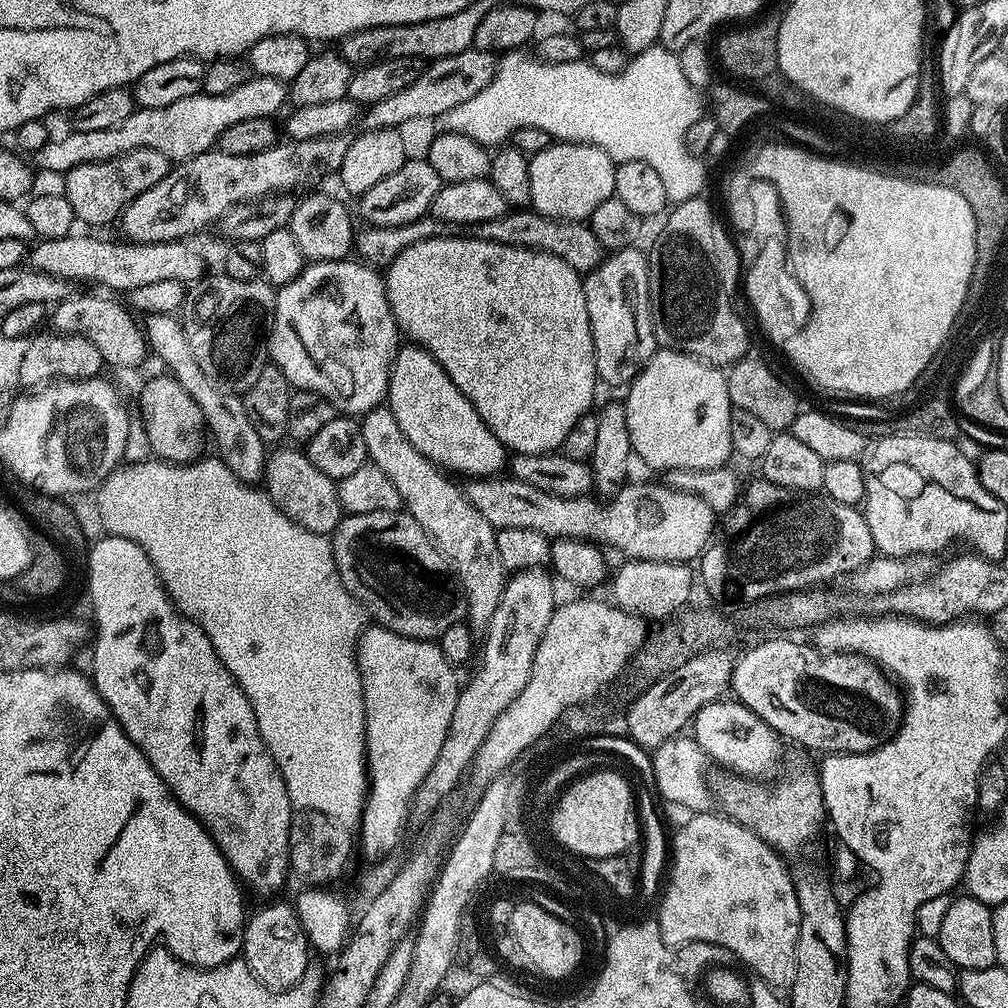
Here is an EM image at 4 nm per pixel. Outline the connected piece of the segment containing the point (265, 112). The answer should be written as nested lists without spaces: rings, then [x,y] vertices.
[[[254,74],[242,82],[242,86],[230,90],[230,94],[206,94],[201,90],[196,96],[170,102],[170,106],[137,107],[126,122],[118,122],[118,126],[110,126],[110,130],[86,130],[81,127],[77,132],[68,132],[57,140],[56,137],[49,138],[46,146],[35,152],[34,164],[36,160],[37,169],[40,167],[48,172],[66,174],[83,164],[112,160],[139,148],[158,150],[158,154],[166,154],[169,162],[189,160],[203,152],[213,151],[219,145],[220,135],[230,130],[230,126],[246,122],[246,118],[275,117],[275,112],[283,106],[284,100],[286,104],[289,96],[285,81]]]

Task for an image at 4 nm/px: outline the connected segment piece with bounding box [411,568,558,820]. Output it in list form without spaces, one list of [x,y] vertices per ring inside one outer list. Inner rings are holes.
[[[531,568],[525,572],[515,573],[505,583],[502,590],[502,602],[494,610],[486,629],[488,637],[482,640],[480,669],[472,676],[472,681],[465,683],[460,690],[458,706],[454,706],[454,718],[450,718],[450,730],[446,742],[438,754],[438,762],[430,768],[430,774],[418,786],[415,798],[412,799],[411,815],[420,820],[432,816],[436,807],[451,794],[460,779],[471,769],[490,726],[498,722],[498,714],[506,710],[522,694],[526,682],[530,682],[530,670],[534,666],[534,654],[538,654],[538,642],[550,626],[550,618],[558,603],[556,588],[552,585],[553,577],[544,568]]]

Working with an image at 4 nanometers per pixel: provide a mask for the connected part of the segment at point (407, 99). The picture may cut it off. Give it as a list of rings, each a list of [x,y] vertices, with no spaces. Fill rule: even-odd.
[[[467,48],[462,54],[450,54],[446,58],[431,61],[406,86],[406,90],[398,90],[398,94],[390,94],[390,98],[382,98],[382,102],[367,105],[362,112],[362,124],[367,130],[383,128],[399,129],[400,124],[408,124],[411,120],[435,121],[442,114],[454,110],[454,106],[462,106],[469,98],[474,98],[478,90],[484,90],[496,73],[497,57],[490,52],[477,48]]]

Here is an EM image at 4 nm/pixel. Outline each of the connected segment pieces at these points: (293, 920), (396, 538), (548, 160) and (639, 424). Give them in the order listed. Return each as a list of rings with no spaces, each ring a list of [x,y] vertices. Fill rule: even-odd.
[[[274,902],[247,919],[241,957],[250,966],[251,972],[268,988],[284,991],[296,985],[308,969],[312,958],[309,953],[308,937],[293,903]]]
[[[408,511],[345,515],[330,539],[336,569],[346,590],[367,609],[371,619],[372,616],[376,619],[373,621],[379,627],[415,640],[435,641],[449,626],[465,623],[468,607],[463,586],[447,558],[436,549],[435,542],[418,522],[414,522]]]
[[[553,142],[546,150],[530,157],[531,207],[555,220],[587,221],[589,216],[614,194],[617,161],[593,144]]]
[[[665,348],[653,352],[648,363],[644,365],[636,374],[635,380],[627,385],[628,400],[623,401],[626,410],[626,426],[630,430],[630,442],[632,443],[633,453],[637,457],[641,456],[652,468],[664,468],[671,470],[674,468],[693,468],[694,470],[710,470],[711,468],[722,468],[729,463],[728,459],[733,459],[734,453],[730,442],[730,418],[733,414],[730,394],[728,393],[727,375],[717,365],[706,364],[703,360],[697,360],[694,356],[688,356],[685,352],[676,352],[672,348]]]

